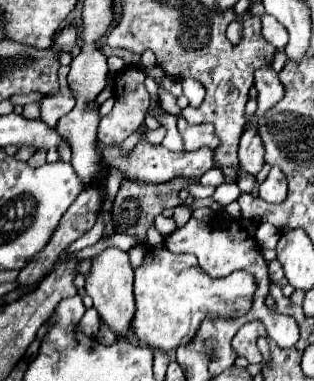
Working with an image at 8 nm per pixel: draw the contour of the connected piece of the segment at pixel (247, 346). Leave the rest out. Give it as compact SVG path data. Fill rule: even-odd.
M258 321L246 323L246 325L234 335L232 347L234 347L234 351L236 351L240 357L246 357L250 363L262 363L262 355L260 355L260 351L256 349L256 339L258 339L258 337L266 337L266 339L270 341L270 337L268 337L268 333L266 333L266 329L264 329L262 323L258 323Z

